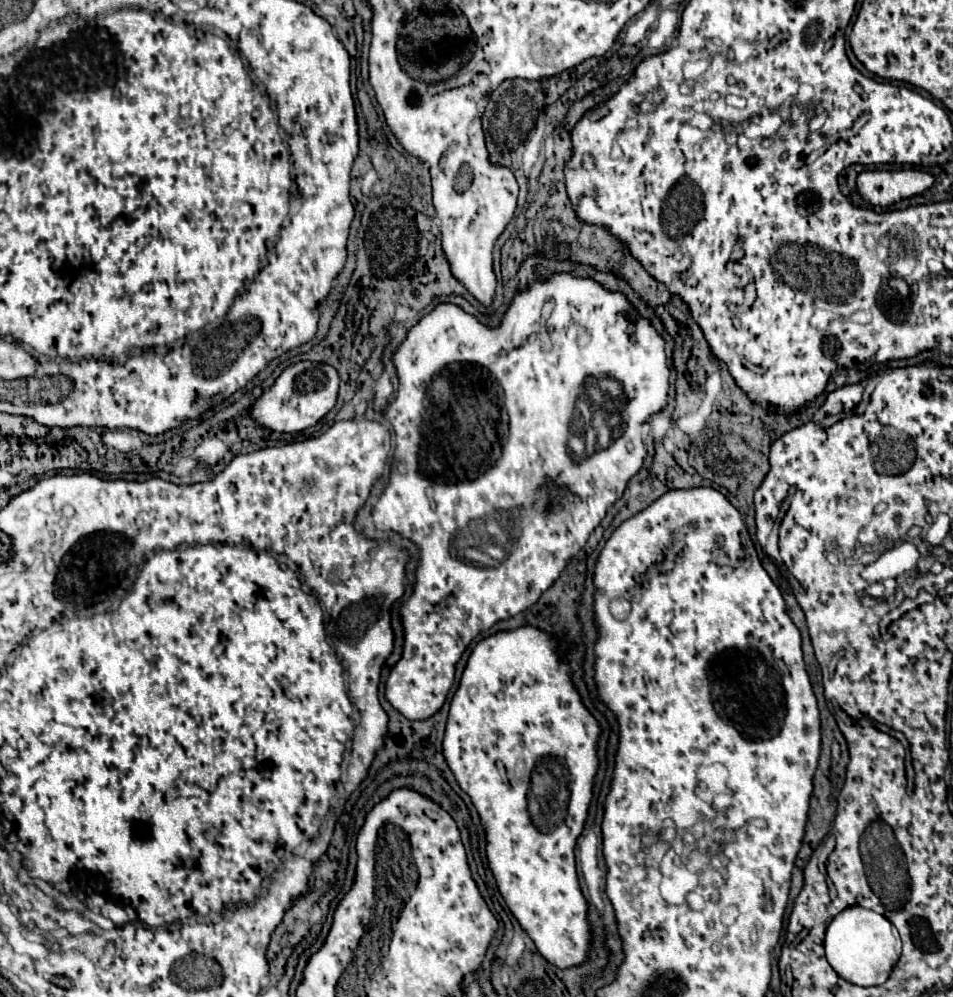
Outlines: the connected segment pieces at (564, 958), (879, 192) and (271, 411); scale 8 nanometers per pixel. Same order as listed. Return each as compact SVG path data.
M521 626L517 630L511 632L499 632L495 636L489 636L485 640L481 640L467 662L467 668L463 672L461 684L451 700L451 710L449 710L449 720L447 720L447 728L445 728L445 738L443 738L443 754L445 760L457 780L457 784L461 786L461 790L471 798L483 826L485 826L485 840L487 840L487 860L489 860L489 868L495 876L499 894L503 896L505 904L509 906L511 914L517 918L517 922L521 924L521 928L527 932L527 936L535 942L539 954L543 954L543 958L547 958L547 962L551 962L553 966L559 968L567 968L567 966L575 966L581 964L587 958L589 952L589 944L591 944L591 926L587 922L587 902L581 894L579 882L577 882L577 870L575 870L575 840L579 838L583 824L587 820L587 810L589 810L589 802L591 802L591 788L593 786L581 786L581 784L591 784L593 776L597 772L597 740L599 740L599 724L597 720L587 712L587 708L581 702L581 696L577 694L577 690L571 684L569 678L569 664L563 662L557 654L557 640L551 638L551 634L541 632L533 626Z
M873 170L857 176L857 192L873 206L887 208L903 198L911 198L931 188L935 178L921 170Z
M297 362L281 372L275 384L263 392L263 396L255 402L251 416L263 428L275 432L300 432L314 426L335 406L339 392L339 374L329 364L313 364L313 362Z

